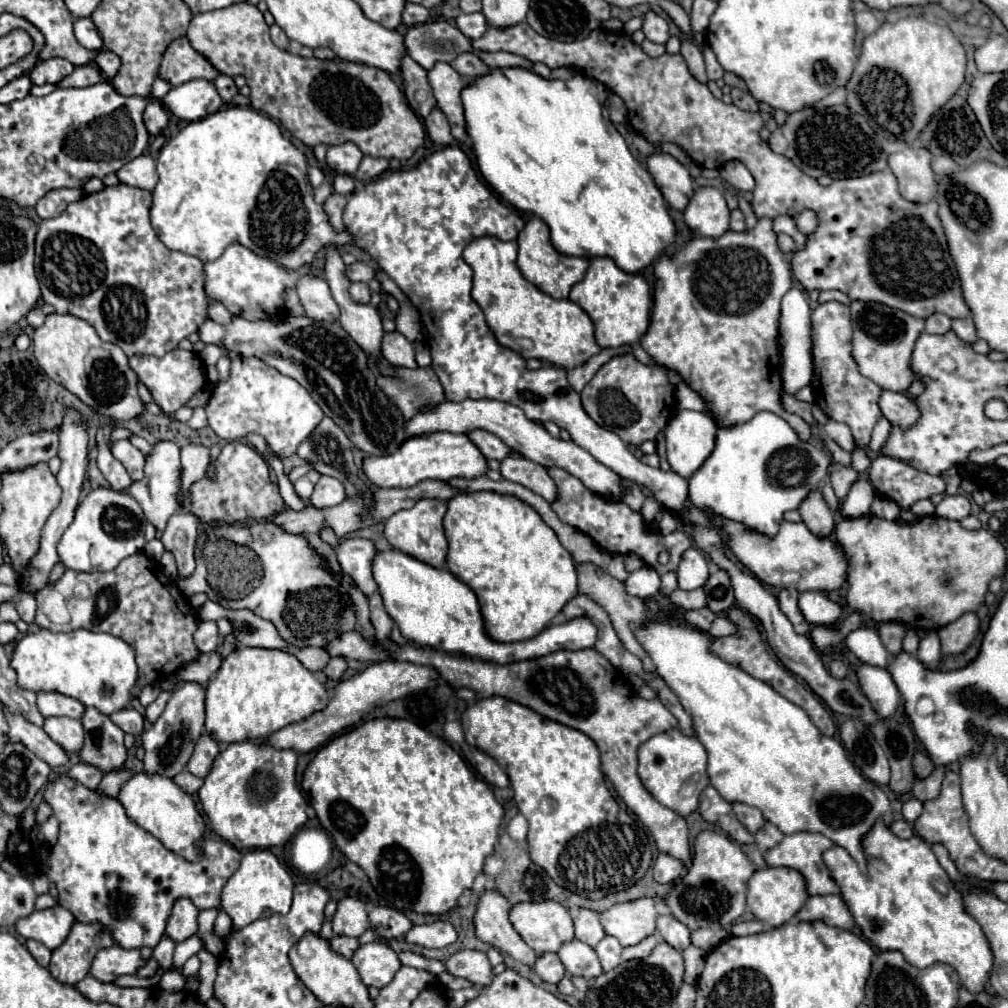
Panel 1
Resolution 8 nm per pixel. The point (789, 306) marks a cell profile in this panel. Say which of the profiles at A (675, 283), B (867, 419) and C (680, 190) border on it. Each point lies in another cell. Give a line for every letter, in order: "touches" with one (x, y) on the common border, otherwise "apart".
A: touches (779, 339)
B: touches (811, 345)
C: apart

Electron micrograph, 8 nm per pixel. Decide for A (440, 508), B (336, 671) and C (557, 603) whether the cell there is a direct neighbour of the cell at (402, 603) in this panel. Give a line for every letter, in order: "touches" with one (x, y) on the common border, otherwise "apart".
A: touches (418, 559)
B: apart
C: touches (482, 616)

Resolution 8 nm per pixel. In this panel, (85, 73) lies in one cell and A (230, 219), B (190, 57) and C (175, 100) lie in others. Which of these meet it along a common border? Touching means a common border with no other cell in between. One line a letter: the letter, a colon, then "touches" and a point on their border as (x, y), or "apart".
A: apart
B: apart
C: apart

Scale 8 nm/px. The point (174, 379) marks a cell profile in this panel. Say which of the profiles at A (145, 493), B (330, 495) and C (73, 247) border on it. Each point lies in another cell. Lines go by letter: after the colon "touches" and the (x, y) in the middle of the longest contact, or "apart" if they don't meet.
A: apart
B: apart
C: touches (153, 355)

